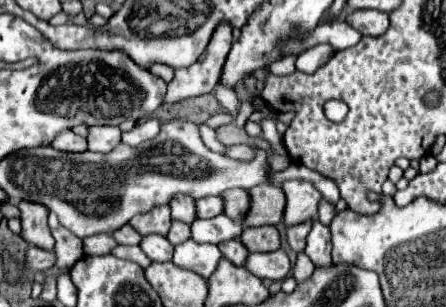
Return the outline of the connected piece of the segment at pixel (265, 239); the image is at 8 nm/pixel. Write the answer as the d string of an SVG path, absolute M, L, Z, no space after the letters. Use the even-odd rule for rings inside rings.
M275 226L245 228L239 238L249 252L275 252L281 248L281 236Z

